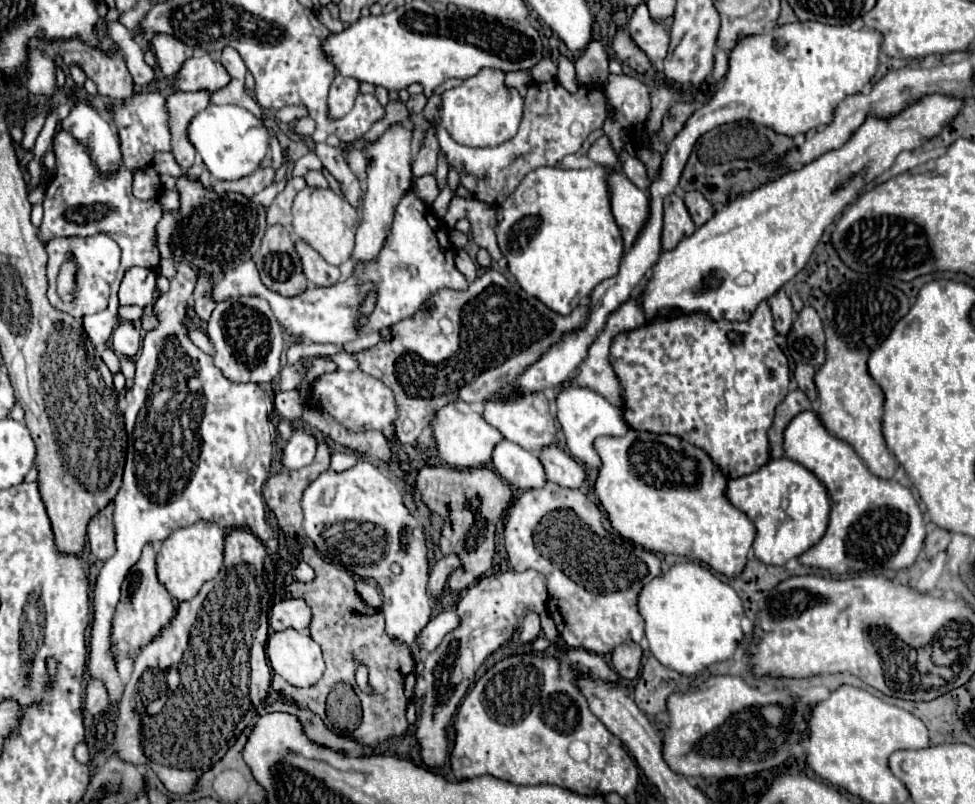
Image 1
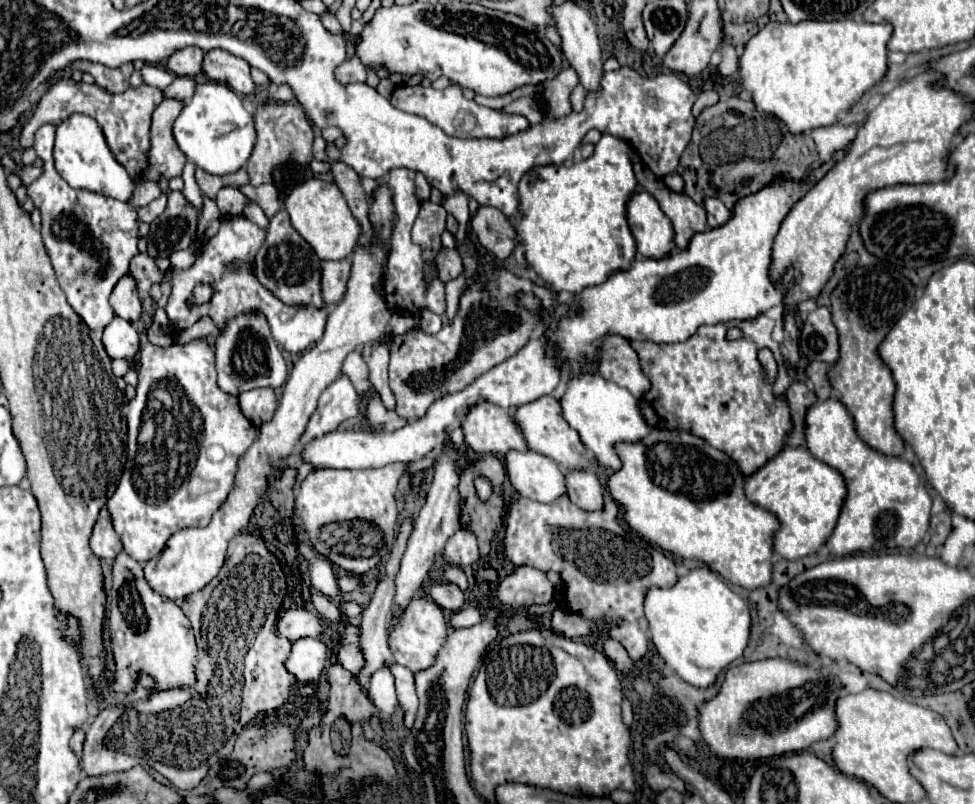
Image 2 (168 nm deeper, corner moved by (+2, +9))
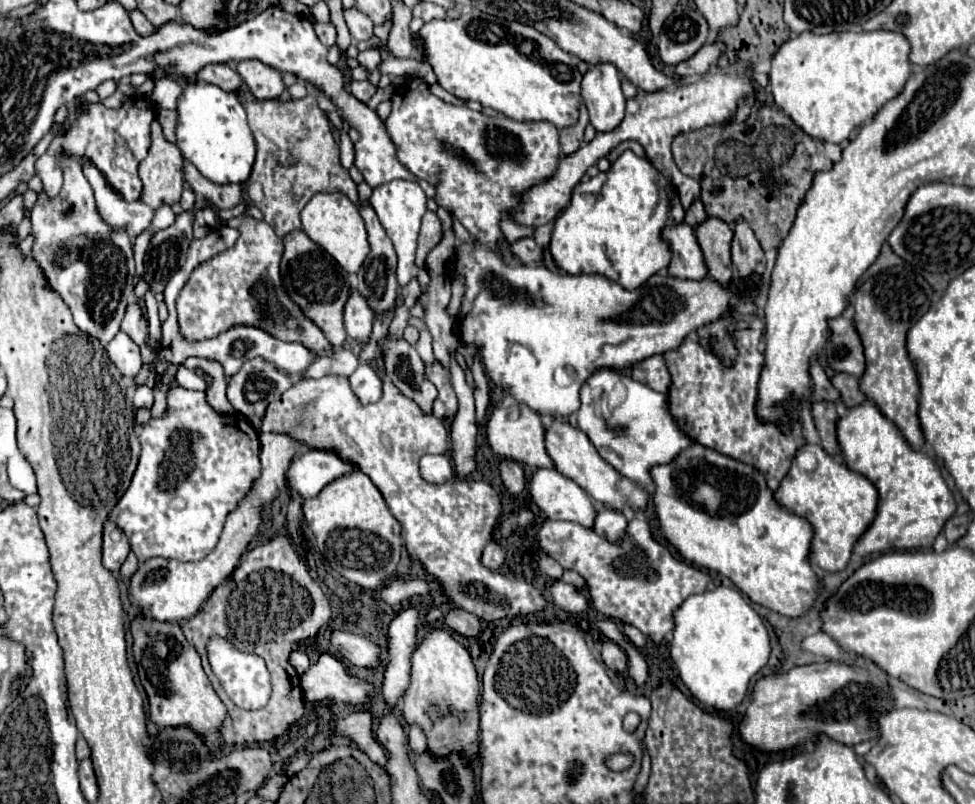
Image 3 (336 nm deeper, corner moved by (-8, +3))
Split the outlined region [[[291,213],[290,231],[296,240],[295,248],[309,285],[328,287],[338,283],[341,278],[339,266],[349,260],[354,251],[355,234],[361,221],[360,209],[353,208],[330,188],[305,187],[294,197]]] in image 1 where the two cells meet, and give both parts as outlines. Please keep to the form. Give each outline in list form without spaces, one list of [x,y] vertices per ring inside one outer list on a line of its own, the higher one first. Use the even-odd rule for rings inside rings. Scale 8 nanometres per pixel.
[[[305,187],[294,197],[291,213],[293,220],[290,231],[293,239],[302,240],[313,247],[332,266],[339,267],[351,258],[355,234],[361,221],[360,209],[353,208],[330,188]]]
[[[302,240],[295,241],[295,248],[302,261],[303,272],[309,285],[328,287],[338,283],[341,278],[340,268],[326,262],[322,255]]]

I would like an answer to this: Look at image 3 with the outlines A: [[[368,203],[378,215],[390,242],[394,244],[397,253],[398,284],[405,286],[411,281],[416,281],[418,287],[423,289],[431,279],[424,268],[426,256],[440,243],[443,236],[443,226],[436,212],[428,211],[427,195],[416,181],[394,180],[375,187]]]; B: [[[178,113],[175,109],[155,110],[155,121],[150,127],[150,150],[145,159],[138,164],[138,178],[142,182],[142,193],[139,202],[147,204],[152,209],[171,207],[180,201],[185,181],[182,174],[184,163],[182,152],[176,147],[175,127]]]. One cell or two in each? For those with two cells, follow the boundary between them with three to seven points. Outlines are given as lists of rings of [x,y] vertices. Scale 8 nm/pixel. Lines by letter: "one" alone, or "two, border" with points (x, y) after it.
A: two, border (428, 211), (420, 219), (414, 256), (414, 261), (423, 267)
B: two, border (155, 120), (161, 127), (163, 135), (174, 144)

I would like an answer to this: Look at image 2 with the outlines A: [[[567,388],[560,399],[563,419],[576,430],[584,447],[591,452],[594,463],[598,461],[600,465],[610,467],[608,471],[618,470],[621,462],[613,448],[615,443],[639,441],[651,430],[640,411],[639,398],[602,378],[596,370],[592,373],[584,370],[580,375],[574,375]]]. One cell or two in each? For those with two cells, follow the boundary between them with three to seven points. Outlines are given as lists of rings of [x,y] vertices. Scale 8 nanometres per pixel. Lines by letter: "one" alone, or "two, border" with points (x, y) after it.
A: one

